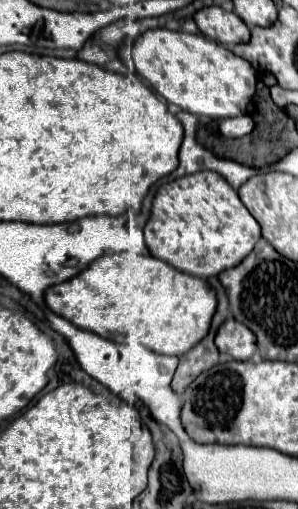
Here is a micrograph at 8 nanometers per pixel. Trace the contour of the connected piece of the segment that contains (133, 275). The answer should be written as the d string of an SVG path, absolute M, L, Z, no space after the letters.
M129 252L100 257L76 277L46 289L44 301L56 315L104 339L116 343L134 339L154 353L180 357L208 333L216 293L200 277L182 273L152 255Z

